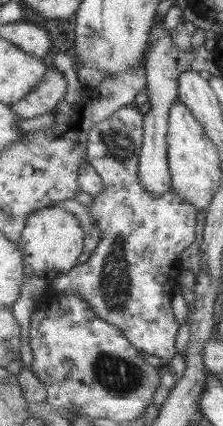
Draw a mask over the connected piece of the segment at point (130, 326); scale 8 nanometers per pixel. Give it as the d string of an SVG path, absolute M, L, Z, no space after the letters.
M132 104L128 107L122 108L118 113L115 113L112 117L104 120L100 125L96 125L91 132L89 140L89 162L91 162L102 175L105 184L105 191L100 195L96 196L96 202L94 206L90 206L93 212L94 218L97 220L98 226L102 229L102 240L96 248L96 252L92 254L89 261L83 266L78 266L73 269L70 273L64 276L58 277L52 281L52 287L64 292L72 292L77 290L81 294L82 298L85 298L93 307L97 310L97 313L105 318L108 322L113 322L116 326L119 326L122 330L125 330L125 334L129 335L129 339L141 350L144 350L150 354L154 354L165 362L174 358L178 354L178 334L180 334L180 324L177 314L173 307L173 300L177 294L177 290L180 289L180 276L186 269L182 265L182 254L184 250L188 250L194 242L196 242L196 224L198 224L198 209L191 202L183 199L179 194L176 193L174 188L170 192L166 192L164 196L156 196L150 193L148 190L144 190L145 186L141 181L140 170L141 170L141 156L145 146L145 124L146 115L140 112L140 106Z

